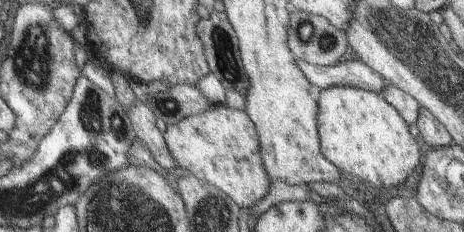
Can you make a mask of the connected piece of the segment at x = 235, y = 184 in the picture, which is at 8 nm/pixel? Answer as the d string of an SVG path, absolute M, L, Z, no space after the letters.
M214 104L201 113L166 125L162 137L177 168L215 186L240 209L247 209L267 195L270 179L264 172L256 129L245 112Z

